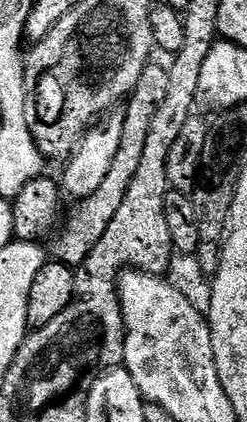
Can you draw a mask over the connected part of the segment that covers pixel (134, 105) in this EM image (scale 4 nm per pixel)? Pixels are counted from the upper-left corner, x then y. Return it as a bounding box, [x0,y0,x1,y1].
[54,65,169,268]

